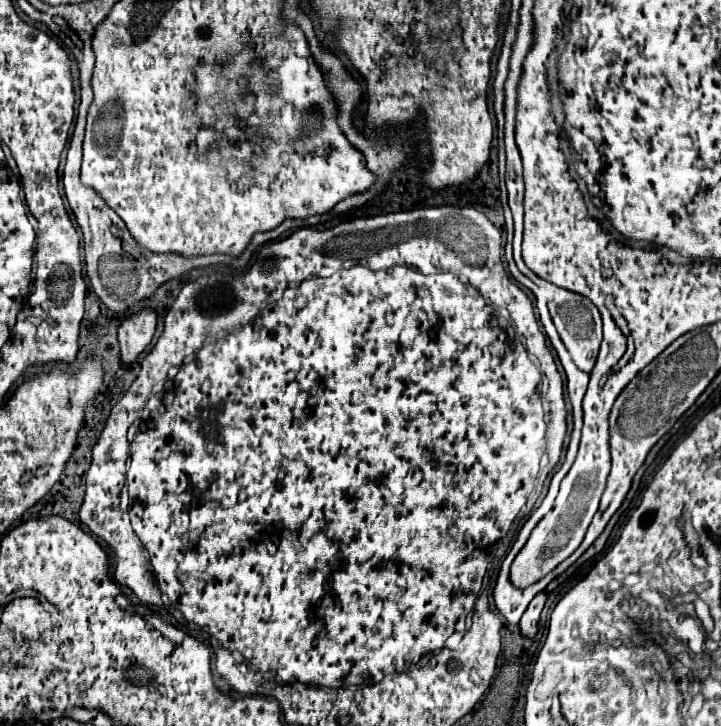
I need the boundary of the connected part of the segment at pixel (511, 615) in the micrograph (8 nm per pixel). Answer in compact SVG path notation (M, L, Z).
M572 555L572 557L566 559L558 569L554 569L552 573L548 573L548 575L542 577L538 583L534 583L534 585L530 585L530 587L526 587L526 589L516 589L516 587L510 583L510 577L508 577L510 567L504 563L504 567L502 567L500 573L498 573L496 587L494 587L494 605L496 605L496 609L504 615L504 619L506 619L508 623L516 625L516 623L520 621L522 613L526 611L528 603L530 603L540 591L544 591L546 585L548 585L554 577L558 577L558 575L574 561L574 557L580 557L580 555Z

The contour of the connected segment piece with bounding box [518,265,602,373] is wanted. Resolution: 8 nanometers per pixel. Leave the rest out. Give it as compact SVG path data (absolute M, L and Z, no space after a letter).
M522 265L518 269L520 269L522 275L526 275L530 281L534 281L542 289L542 293L546 295L546 301L548 301L548 309L550 309L554 327L556 327L558 335L562 337L564 347L570 351L570 357L574 359L576 367L580 367L580 371L590 373L594 363L596 363L598 347L600 347L602 341L602 319L596 305L590 299L586 299L586 297L582 297L578 293L570 293L566 289L560 289L560 287L544 281L544 279L540 279L530 269L526 269L526 265Z

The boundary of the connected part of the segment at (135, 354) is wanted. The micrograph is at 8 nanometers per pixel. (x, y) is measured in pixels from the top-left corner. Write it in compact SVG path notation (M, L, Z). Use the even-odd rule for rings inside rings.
M148 309L122 321L118 329L118 341L120 341L120 361L124 363L124 367L132 365L140 357L140 353L150 345L154 331L156 331L156 313Z

